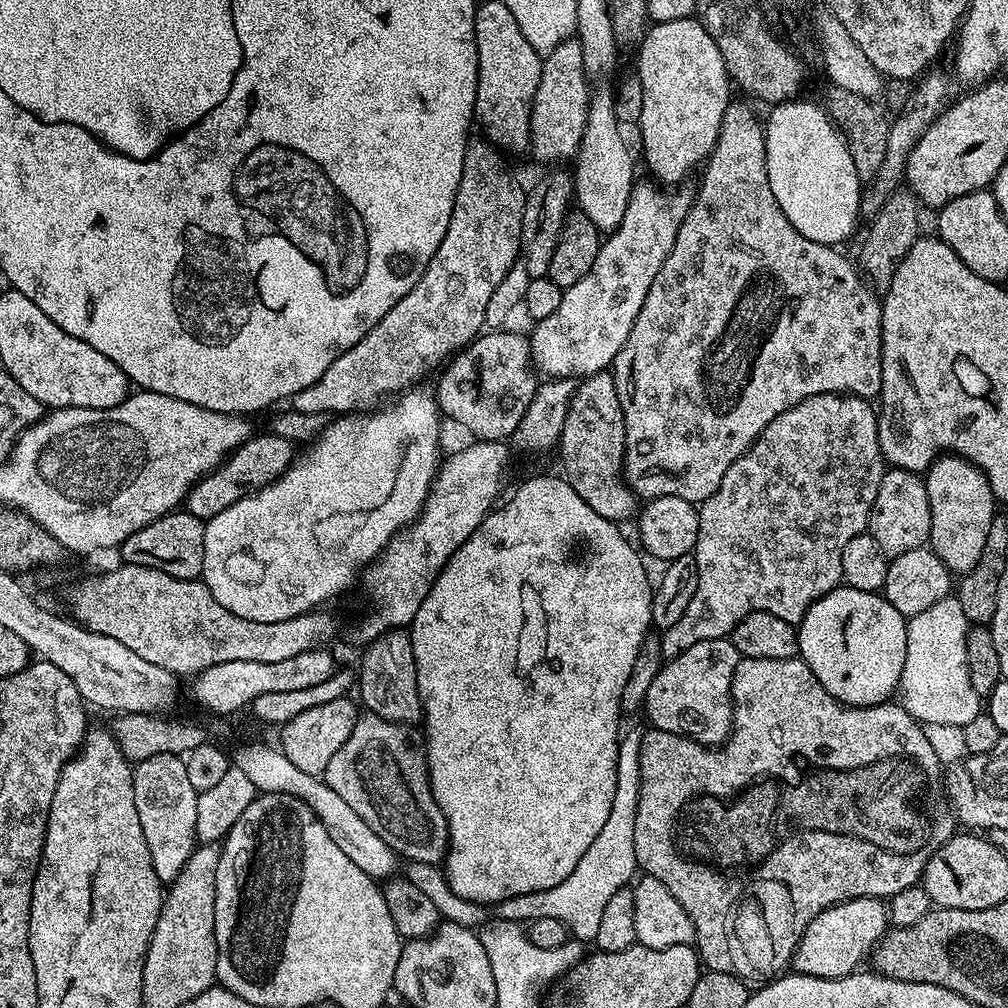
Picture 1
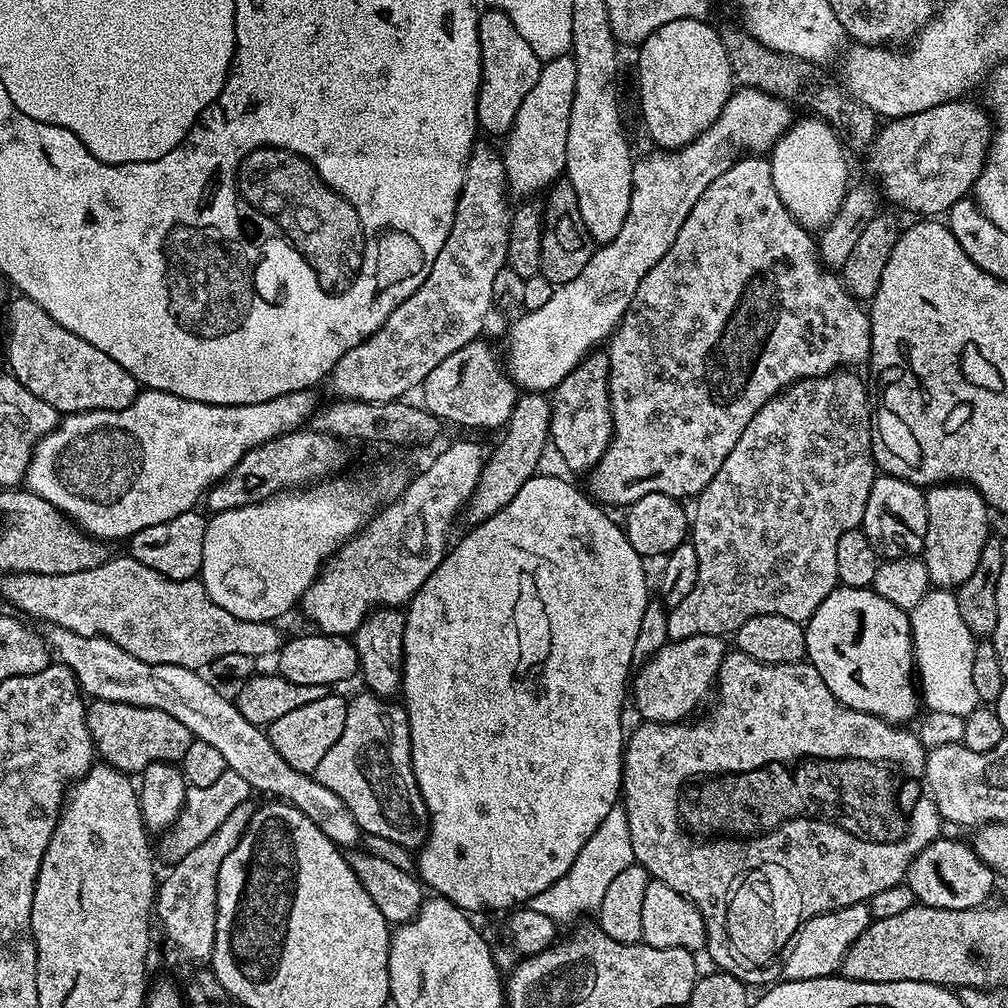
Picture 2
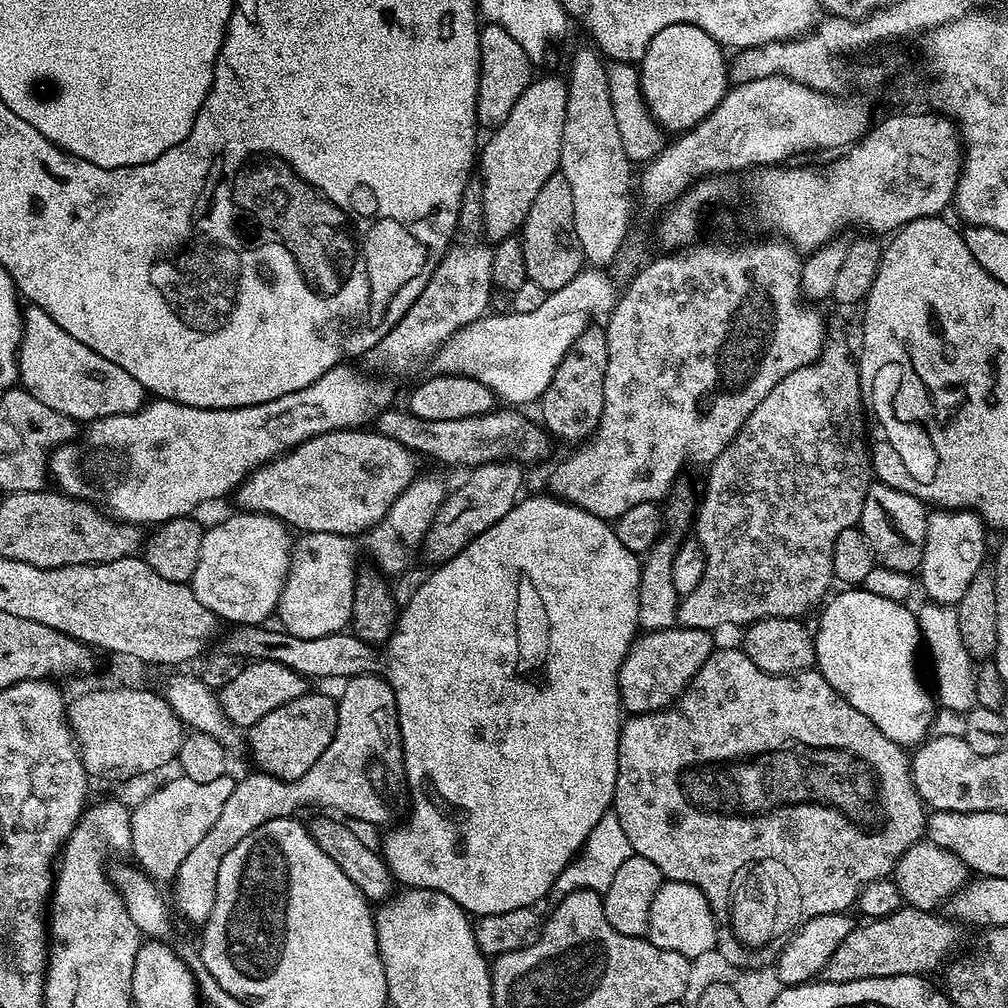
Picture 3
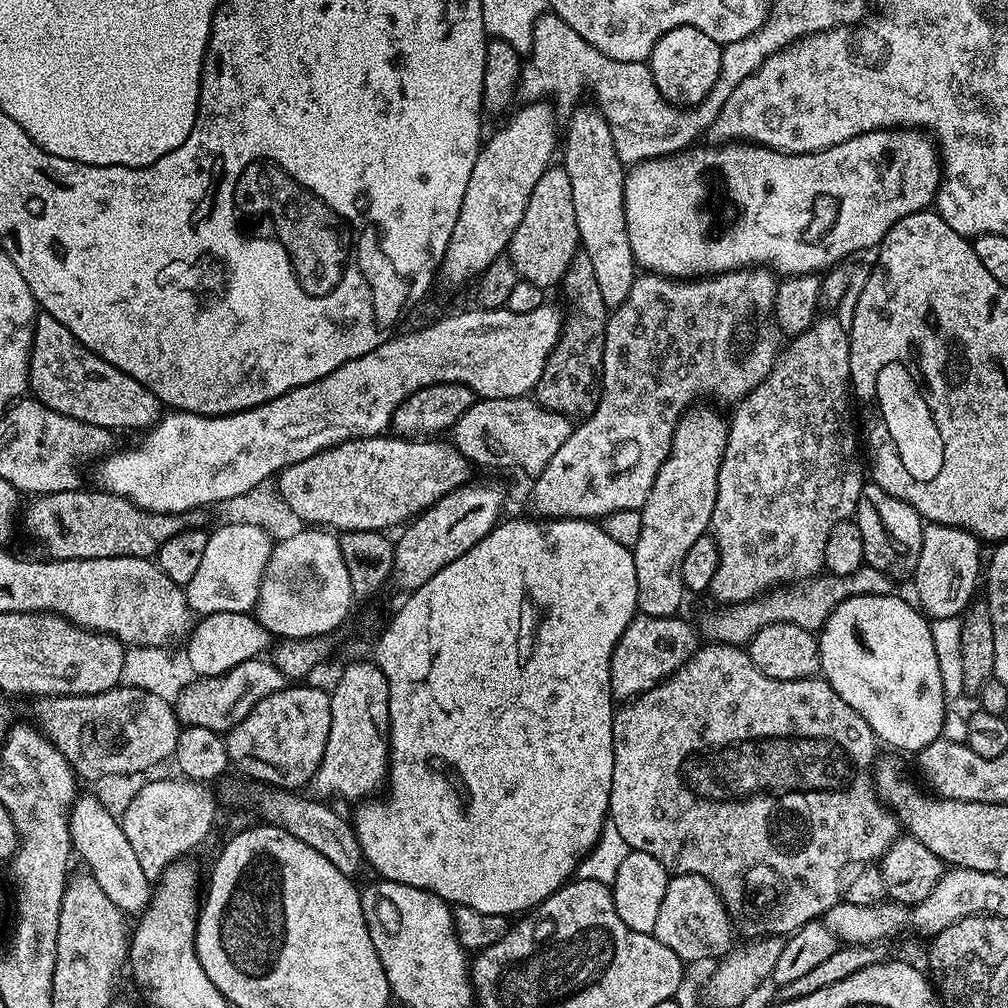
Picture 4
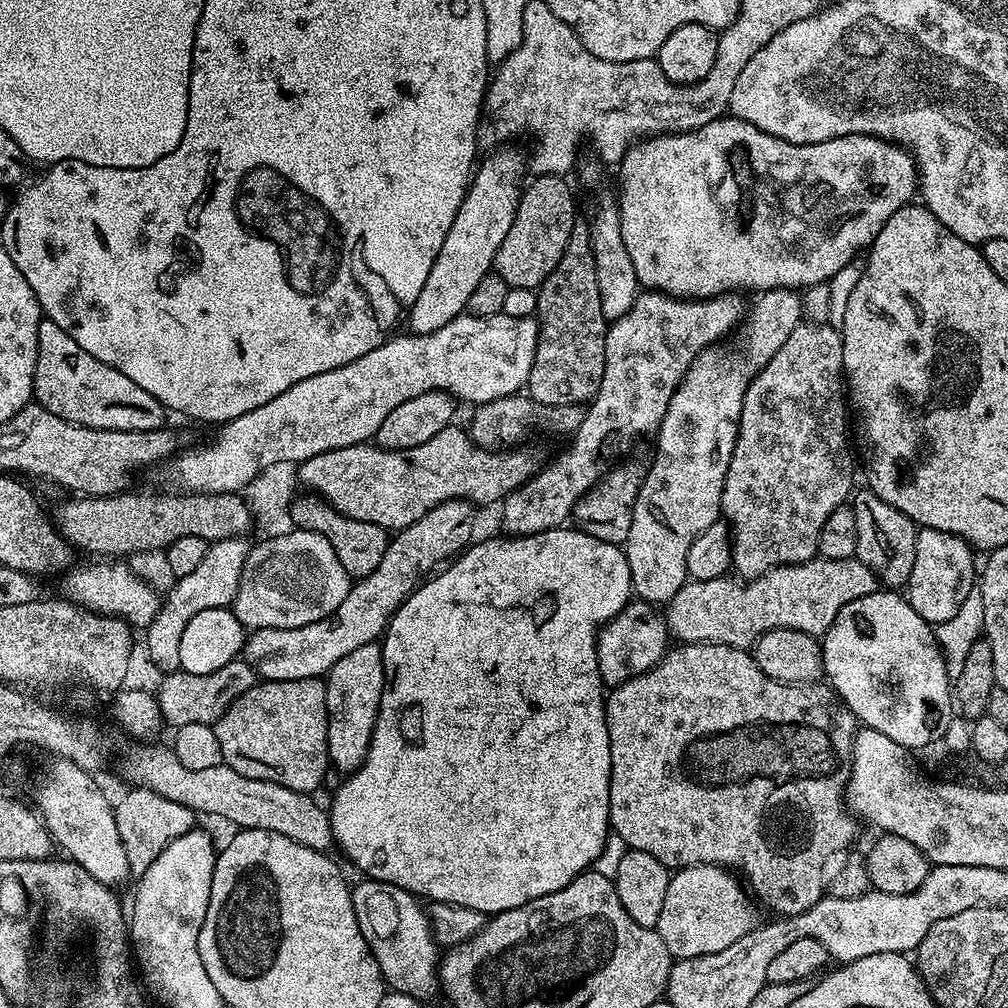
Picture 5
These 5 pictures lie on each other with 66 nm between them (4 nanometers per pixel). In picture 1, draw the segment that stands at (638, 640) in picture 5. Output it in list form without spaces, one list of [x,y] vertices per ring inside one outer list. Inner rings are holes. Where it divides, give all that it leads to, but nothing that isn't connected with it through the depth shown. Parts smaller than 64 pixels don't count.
[[[725,638],[694,642],[690,650],[682,650],[682,654],[661,663],[658,674],[650,682],[650,688],[646,690],[642,709],[643,715],[648,715],[648,720],[652,723],[649,725],[658,732],[689,736],[691,740],[697,740],[705,746],[723,745],[732,730],[732,679],[741,658],[739,650],[733,646],[731,639]]]

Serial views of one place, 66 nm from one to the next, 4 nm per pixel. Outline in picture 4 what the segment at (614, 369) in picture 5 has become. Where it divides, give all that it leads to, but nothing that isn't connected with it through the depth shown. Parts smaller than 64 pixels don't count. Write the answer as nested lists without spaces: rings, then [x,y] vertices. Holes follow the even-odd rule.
[[[763,266],[737,268],[734,272],[717,272],[711,278],[693,278],[691,280],[682,280],[659,274],[637,275],[626,302],[622,302],[617,308],[611,309],[608,325],[604,331],[604,373],[600,376],[600,401],[598,406],[589,416],[583,417],[573,427],[570,438],[566,439],[566,442],[559,447],[558,452],[550,458],[550,462],[546,463],[546,468],[531,481],[532,508],[536,511],[533,513],[540,518],[563,520],[565,518],[603,518],[609,516],[611,512],[620,512],[623,508],[633,510],[643,508],[646,498],[654,486],[654,480],[658,476],[658,470],[662,469],[662,464],[666,462],[667,456],[671,454],[671,442],[680,417],[697,403],[695,401],[696,395],[700,391],[713,392],[718,399],[725,400],[729,406],[735,406],[744,397],[749,396],[772,372],[772,367],[776,365],[777,359],[782,352],[782,344],[780,348],[782,332],[777,327],[777,322],[773,316],[776,307],[777,285],[777,277]]]

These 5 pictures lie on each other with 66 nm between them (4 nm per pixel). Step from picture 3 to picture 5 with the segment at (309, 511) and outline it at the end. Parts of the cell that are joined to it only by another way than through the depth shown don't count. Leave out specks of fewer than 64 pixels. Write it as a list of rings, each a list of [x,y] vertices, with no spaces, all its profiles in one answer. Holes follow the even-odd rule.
[[[456,427],[443,428],[430,442],[410,450],[387,452],[365,442],[314,454],[299,465],[299,483],[350,518],[399,530],[447,500],[467,500],[476,506],[503,501],[536,475],[538,463],[530,453],[474,446],[469,433]]]

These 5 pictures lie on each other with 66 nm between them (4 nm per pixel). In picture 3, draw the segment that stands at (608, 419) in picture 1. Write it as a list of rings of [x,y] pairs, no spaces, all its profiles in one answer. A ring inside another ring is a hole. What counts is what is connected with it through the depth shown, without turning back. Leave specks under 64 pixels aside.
[[[590,326],[570,346],[566,358],[554,370],[550,386],[541,394],[538,401],[540,412],[544,415],[542,424],[553,437],[560,440],[584,442],[596,431],[602,418],[604,405],[604,379],[608,361],[608,339],[604,328]]]

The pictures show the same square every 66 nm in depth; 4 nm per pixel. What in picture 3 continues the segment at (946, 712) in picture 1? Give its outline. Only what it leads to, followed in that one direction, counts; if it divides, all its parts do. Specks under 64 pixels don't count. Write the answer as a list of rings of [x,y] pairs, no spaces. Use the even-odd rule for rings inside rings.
[[[924,602],[916,612],[916,621],[920,624],[923,647],[926,652],[928,648],[929,654],[932,655],[932,668],[936,671],[934,692],[938,697],[939,707],[955,712],[967,712],[970,698],[976,694],[974,661],[966,646],[962,646],[962,630],[958,630],[958,614],[955,607],[950,604]]]

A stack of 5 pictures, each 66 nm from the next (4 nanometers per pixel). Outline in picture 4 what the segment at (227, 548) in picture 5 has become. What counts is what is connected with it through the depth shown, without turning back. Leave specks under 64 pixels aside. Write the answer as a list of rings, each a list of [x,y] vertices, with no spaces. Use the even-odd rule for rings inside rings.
[[[243,522],[232,524],[229,528],[211,529],[202,563],[186,585],[189,606],[201,617],[228,609],[251,609],[260,593],[260,578],[262,569],[268,565],[269,551],[270,539],[266,530]]]

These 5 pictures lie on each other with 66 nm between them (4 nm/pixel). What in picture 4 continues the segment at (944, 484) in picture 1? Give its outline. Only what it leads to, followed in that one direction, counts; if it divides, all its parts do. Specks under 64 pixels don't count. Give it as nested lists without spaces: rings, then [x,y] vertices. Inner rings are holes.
[[[925,523],[922,530],[922,554],[918,554],[918,566],[914,573],[915,599],[932,620],[959,617],[973,603],[976,583],[982,580],[980,547],[981,541],[964,528]]]

